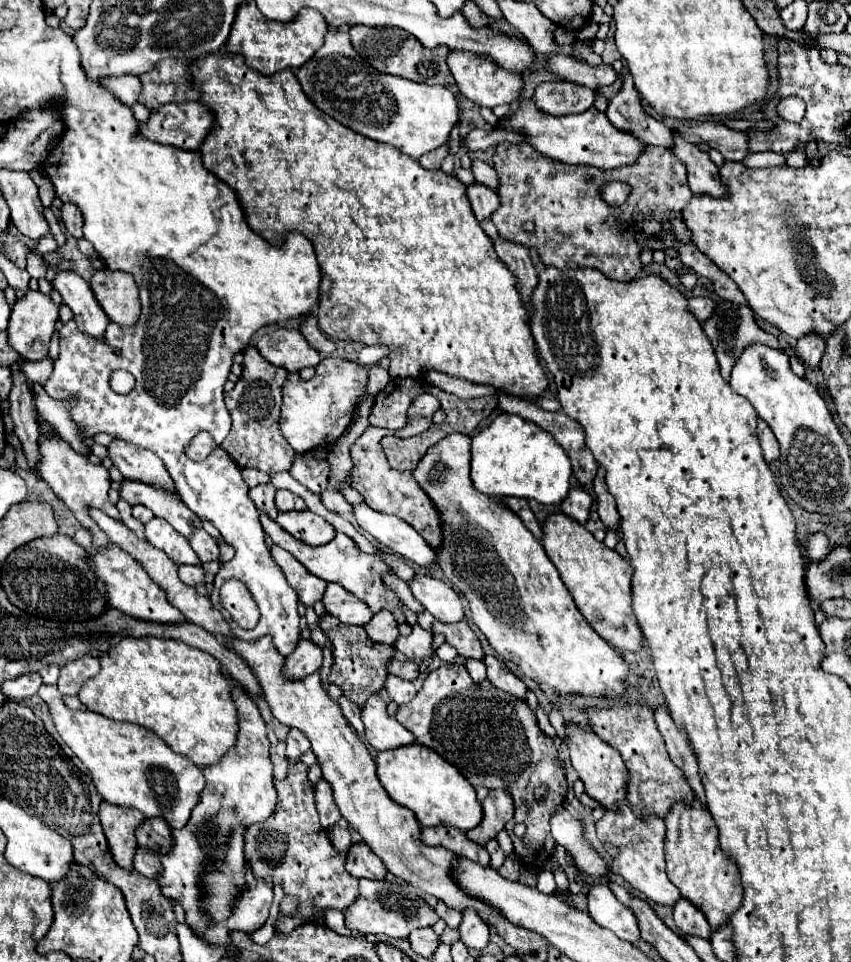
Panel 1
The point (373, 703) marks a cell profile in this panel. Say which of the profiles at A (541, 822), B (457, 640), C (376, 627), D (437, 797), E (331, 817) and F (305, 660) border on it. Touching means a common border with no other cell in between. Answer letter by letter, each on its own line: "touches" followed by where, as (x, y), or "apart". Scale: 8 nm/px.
A: touches (405, 728)
B: apart
C: apart
D: touches (397, 747)
E: apart
F: apart

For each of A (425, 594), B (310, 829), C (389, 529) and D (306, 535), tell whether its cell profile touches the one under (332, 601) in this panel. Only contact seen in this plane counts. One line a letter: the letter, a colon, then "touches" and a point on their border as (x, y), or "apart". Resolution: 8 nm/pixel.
A: apart
B: apart
C: apart
D: apart

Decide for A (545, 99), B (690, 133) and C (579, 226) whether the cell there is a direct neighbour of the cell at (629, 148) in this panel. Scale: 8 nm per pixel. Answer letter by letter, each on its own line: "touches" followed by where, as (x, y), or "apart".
A: touches (557, 114)
B: apart
C: touches (581, 164)

